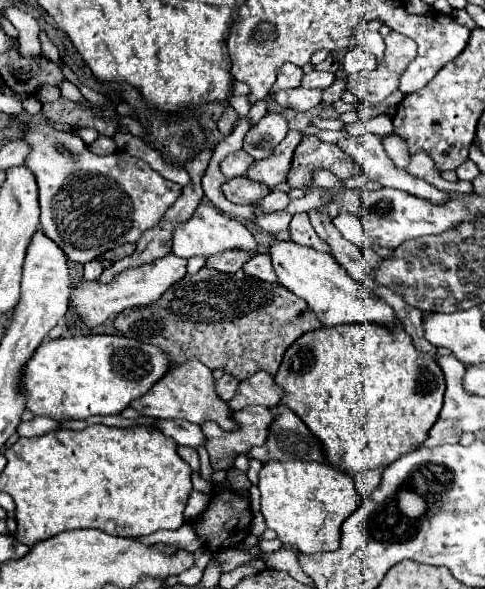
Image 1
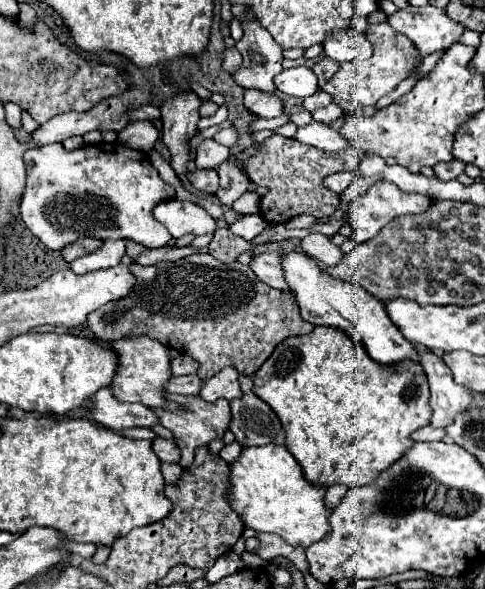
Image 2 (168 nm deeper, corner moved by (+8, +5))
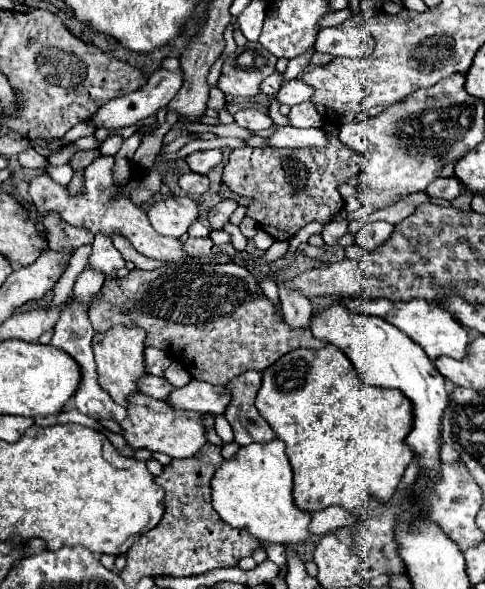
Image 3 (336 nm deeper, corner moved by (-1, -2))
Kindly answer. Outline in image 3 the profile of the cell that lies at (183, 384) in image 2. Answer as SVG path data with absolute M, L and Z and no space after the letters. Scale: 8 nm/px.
M146 374L146 380L142 380L142 384L138 384L138 388L142 388L142 394L146 396L154 396L158 400L166 400L166 396L172 392L172 384L166 382L160 376L150 376Z

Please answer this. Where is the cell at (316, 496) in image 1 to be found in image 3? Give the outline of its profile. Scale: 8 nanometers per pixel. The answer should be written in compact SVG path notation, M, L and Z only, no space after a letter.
M282 440L266 444L254 442L242 446L230 460L224 460L212 478L212 508L218 516L234 526L248 530L254 538L280 544L298 544L308 540L308 524L312 514L294 506L292 498L292 468L284 452Z

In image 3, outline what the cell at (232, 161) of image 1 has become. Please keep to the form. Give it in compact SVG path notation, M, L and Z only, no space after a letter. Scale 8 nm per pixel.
M204 150L204 152L192 152L186 162L192 172L196 174L208 174L216 164L220 164L222 152L220 150Z

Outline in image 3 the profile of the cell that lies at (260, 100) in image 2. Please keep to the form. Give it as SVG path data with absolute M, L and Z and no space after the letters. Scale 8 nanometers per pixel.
M246 108L246 110L240 110L234 114L234 120L238 126L250 130L250 132L258 132L258 130L266 130L266 128L272 128L272 120L266 112L260 112L260 110L254 110L254 108Z

